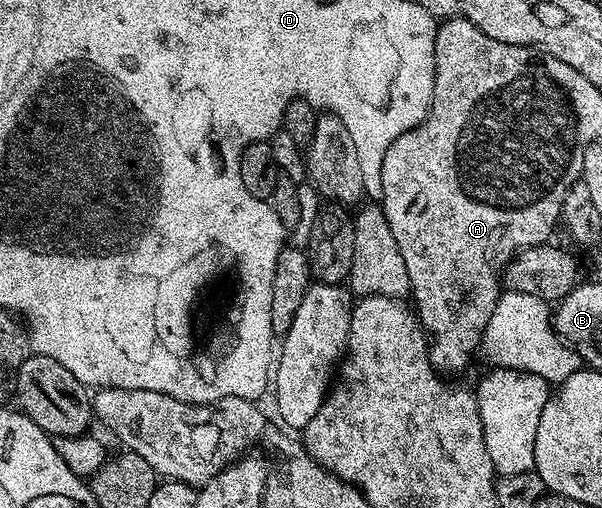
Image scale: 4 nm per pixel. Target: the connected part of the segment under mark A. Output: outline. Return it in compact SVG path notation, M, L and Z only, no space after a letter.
M449 17L441 20L436 27L434 63L436 74L430 111L421 125L406 131L406 135L398 135L398 139L390 143L390 151L386 151L386 159L382 159L382 175L378 178L378 185L386 223L390 223L390 231L394 231L394 240L398 243L398 251L402 251L402 259L406 259L406 271L412 284L410 297L411 300L416 300L414 312L430 338L428 357L437 371L452 375L448 373L466 368L472 361L472 352L481 348L486 323L490 323L490 315L494 315L494 307L502 292L502 274L508 262L520 250L530 245L543 245L551 238L548 236L560 221L566 195L571 191L573 183L581 180L584 154L574 140L577 136L576 114L568 117L564 93L556 89L556 81L568 81L568 65L554 59L554 55L531 45L498 43L498 39L490 39L490 35L474 27L474 23L470 23L465 17Z

